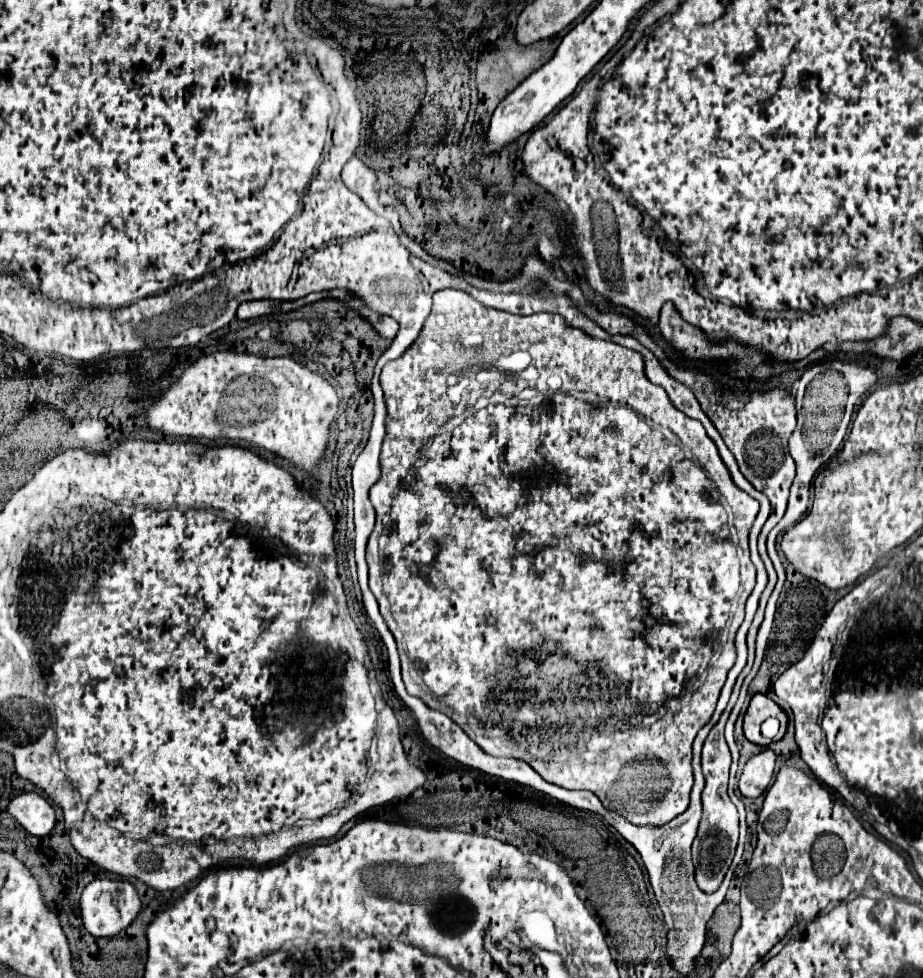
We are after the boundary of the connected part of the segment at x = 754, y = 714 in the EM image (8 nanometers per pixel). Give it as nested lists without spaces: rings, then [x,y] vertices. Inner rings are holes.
[[[755,694],[749,702],[749,708],[745,712],[745,722],[743,722],[743,732],[745,732],[745,738],[753,744],[759,744],[759,746],[769,746],[773,740],[765,738],[759,730],[761,722],[769,716],[775,716],[781,720],[781,732],[785,730],[787,726],[787,714],[765,694]]]

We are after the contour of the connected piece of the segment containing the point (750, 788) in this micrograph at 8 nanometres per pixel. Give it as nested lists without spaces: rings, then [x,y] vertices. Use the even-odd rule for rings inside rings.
[[[763,748],[759,754],[751,756],[741,772],[739,790],[747,798],[761,796],[773,779],[775,768],[775,752],[771,748]]]

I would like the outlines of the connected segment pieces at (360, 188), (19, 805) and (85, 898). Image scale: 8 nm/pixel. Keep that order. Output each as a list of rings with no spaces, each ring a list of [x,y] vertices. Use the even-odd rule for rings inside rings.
[[[353,156],[345,166],[343,166],[343,172],[341,172],[341,178],[343,182],[347,184],[347,188],[355,194],[359,194],[363,198],[363,202],[375,210],[377,214],[383,214],[385,218],[389,218],[395,226],[395,230],[401,228],[399,224],[399,214],[395,212],[395,208],[387,208],[387,206],[381,206],[379,204],[379,192],[375,190],[375,182],[377,182],[377,174],[373,168],[369,168],[359,156]]]
[[[25,792],[15,796],[7,810],[33,836],[47,836],[55,826],[55,810],[39,792]]]
[[[93,880],[87,884],[87,888],[81,894],[81,920],[83,926],[93,934],[95,938],[111,938],[123,932],[141,912],[141,900],[135,890],[135,886],[127,880]]]

